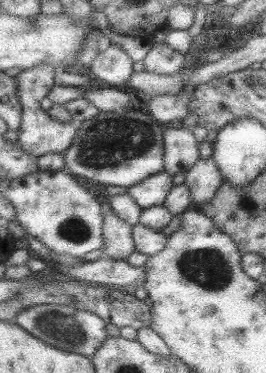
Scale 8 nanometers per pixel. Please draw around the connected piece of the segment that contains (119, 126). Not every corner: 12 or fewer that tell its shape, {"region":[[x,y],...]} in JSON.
{"region":[[135,110],[77,126],[61,172],[129,189],[163,171],[164,126]]}

